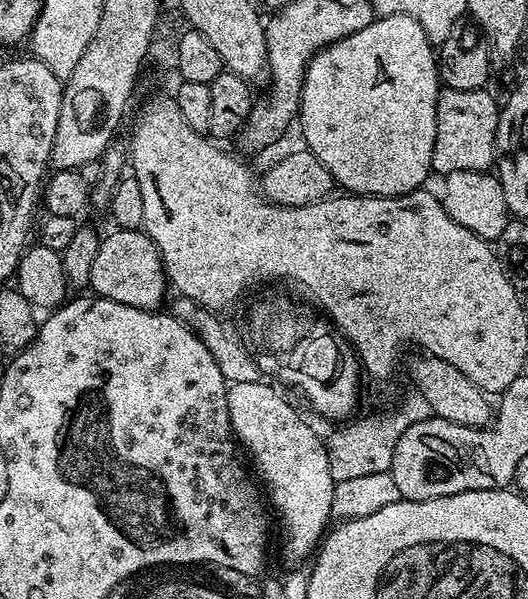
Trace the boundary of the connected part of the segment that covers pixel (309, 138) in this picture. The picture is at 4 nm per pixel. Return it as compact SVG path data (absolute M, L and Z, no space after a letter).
M379 16L365 30L357 30L357 34L349 34L328 48L321 48L307 64L307 73L303 78L303 93L299 99L298 127L303 127L303 140L306 151L313 153L329 170L332 181L339 184L340 189L356 196L404 196L410 192L422 189L427 176L432 173L433 142L437 134L437 98L441 91L439 65L436 49L425 38L425 30L413 18L408 16Z

